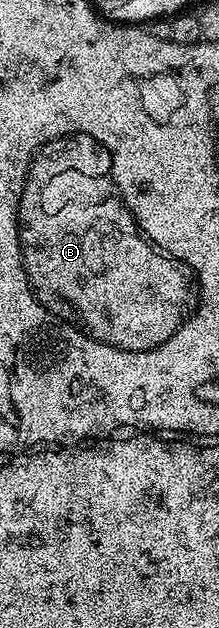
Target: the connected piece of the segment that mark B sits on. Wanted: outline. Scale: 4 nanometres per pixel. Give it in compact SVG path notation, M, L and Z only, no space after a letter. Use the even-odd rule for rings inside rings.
M71 134L61 136L59 140L50 140L47 144L42 145L40 154L35 155L34 159L30 161L30 173L26 175L26 185L22 191L22 197L18 199L18 241L22 244L22 264L26 268L26 277L30 279L30 289L34 291L34 297L58 319L77 326L94 340L104 342L113 348L129 352L152 350L156 346L168 342L168 338L172 338L172 334L176 334L176 330L180 330L182 323L198 306L200 293L194 269L175 256L168 256L165 252L155 248L143 236L142 231L138 229L137 222L134 221L134 216L126 207L125 199L114 186L109 150L102 144L91 142L85 135ZM57 156L66 156L66 160L54 160Z

